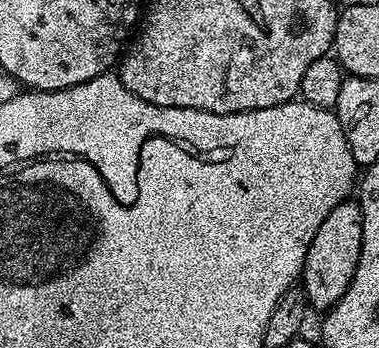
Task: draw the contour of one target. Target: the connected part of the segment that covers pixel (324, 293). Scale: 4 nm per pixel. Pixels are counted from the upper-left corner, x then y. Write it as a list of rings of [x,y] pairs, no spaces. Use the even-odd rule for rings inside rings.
[[[348,200],[337,204],[329,216],[325,216],[321,228],[317,228],[317,236],[313,236],[313,244],[309,244],[309,252],[305,256],[301,285],[307,293],[308,303],[319,312],[326,312],[338,304],[341,296],[351,283],[353,272],[361,256],[363,243],[363,217],[358,201]]]

